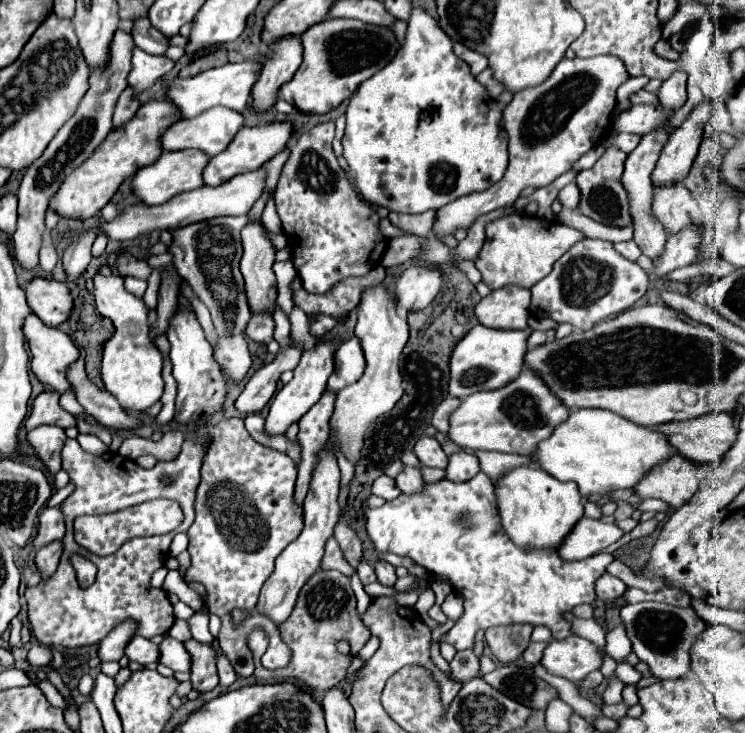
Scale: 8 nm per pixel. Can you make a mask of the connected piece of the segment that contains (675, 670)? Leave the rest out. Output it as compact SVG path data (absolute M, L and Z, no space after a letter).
M661 602L625 604L621 608L621 622L627 630L627 638L633 642L633 652L659 680L679 680L691 672L691 646L695 638L707 630L707 622L701 620L693 608L677 608Z

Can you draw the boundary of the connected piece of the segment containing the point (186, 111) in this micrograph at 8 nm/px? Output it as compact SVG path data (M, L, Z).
M261 58L255 60L243 60L239 64L225 64L219 68L211 68L207 72L201 72L199 76L191 78L171 78L167 80L167 100L179 108L179 118L191 118L201 114L203 110L209 110L213 106L225 106L235 112L243 112L247 108L251 86L257 80L257 72L261 68Z

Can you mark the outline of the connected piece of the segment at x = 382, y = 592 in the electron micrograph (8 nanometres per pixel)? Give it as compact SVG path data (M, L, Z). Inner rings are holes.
M378 581L364 586L364 590L371 598L380 596L394 596L399 593L395 588L383 586Z

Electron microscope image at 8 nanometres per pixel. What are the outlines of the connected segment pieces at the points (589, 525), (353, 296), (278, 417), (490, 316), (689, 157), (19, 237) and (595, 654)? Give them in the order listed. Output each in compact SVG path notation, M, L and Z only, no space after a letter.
M581 518L575 530L571 530L571 536L567 536L565 542L561 544L559 556L561 560L567 560L567 562L583 560L607 548L609 544L617 542L621 536L623 536L623 530L617 528L615 524Z
M377 264L377 268L373 268L365 278L347 278L339 282L331 292L317 296L317 294L307 294L303 290L301 278L296 275L295 280L291 282L293 300L305 310L305 314L325 312L337 318L343 314L351 314L359 304L363 288L371 284L379 284L383 278L385 278L385 268Z
M333 336L329 340L321 340L317 342L311 350L305 350L301 360L299 360L299 366L293 370L293 380L289 384L285 384L279 394L275 396L271 408L269 408L269 416L265 420L265 428L267 432L271 434L283 434L287 430L289 424L297 422L323 394L323 390L327 388L327 380L333 372L333 354L335 354L335 348L343 342L341 336Z
M505 286L493 290L475 308L473 314L479 324L495 330L525 330L529 316L531 292L527 288Z
M693 108L689 118L671 134L671 140L665 144L653 170L653 184L675 184L687 176L709 116L711 108Z
M117 30L115 36L113 36L113 42L111 42L109 66L105 70L95 72L89 78L89 90L83 96L77 112L55 134L55 138L45 148L43 156L39 156L39 160L35 160L25 170L25 176L23 176L19 194L17 194L19 196L19 220L17 220L17 230L13 234L15 258L23 268L33 268L33 266L39 264L39 248L41 248L39 244L43 240L43 230L45 230L43 218L45 218L47 204L49 204L51 196L57 192L63 178L67 174L71 174L77 166L81 166L93 154L93 150L103 142L103 138L109 134L109 130L113 128L113 124L111 124L113 106L115 106L119 94L127 86L127 76L129 76L129 70L131 70L133 50L135 50L133 36L129 32Z
M571 636L567 640L553 640L545 648L541 664L547 668L547 672L577 684L585 680L589 672L601 666L601 654L589 640Z

